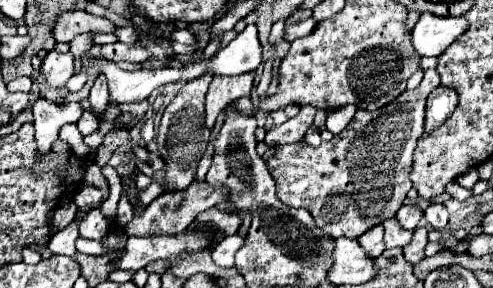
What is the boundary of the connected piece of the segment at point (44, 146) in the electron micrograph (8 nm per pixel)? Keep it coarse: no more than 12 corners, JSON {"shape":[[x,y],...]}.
{"shape":[[48,98],[34,104],[38,156],[50,154],[60,126],[78,122],[82,106]]}

